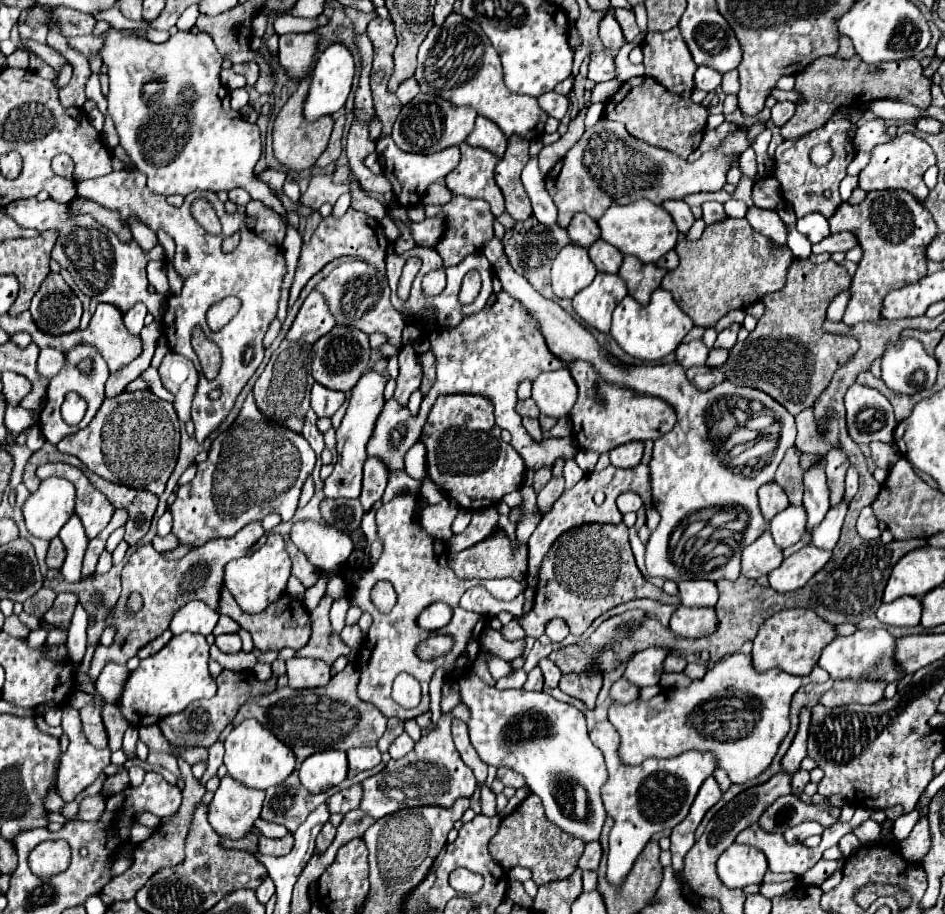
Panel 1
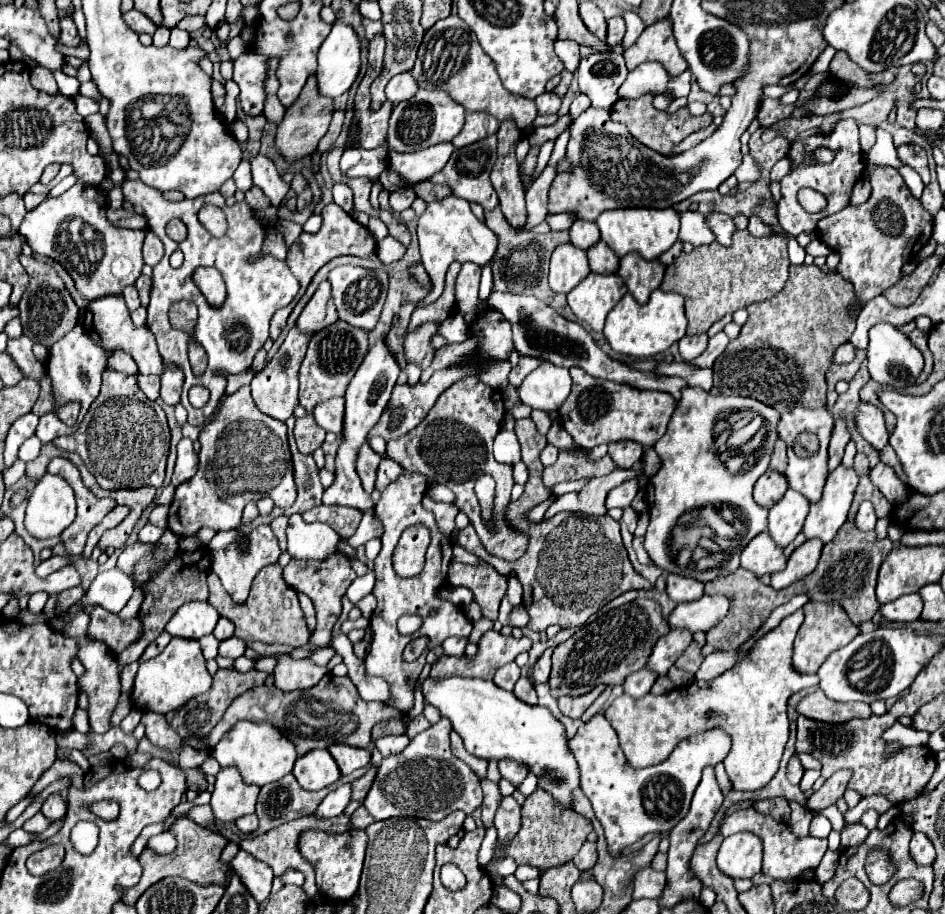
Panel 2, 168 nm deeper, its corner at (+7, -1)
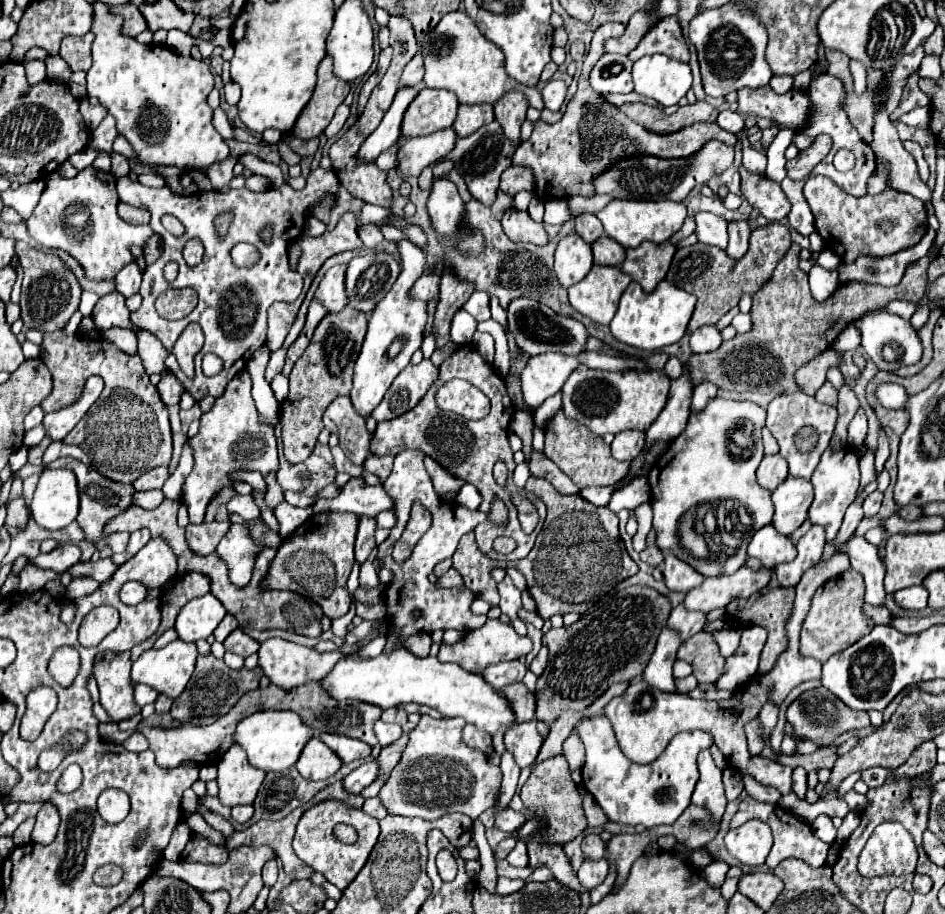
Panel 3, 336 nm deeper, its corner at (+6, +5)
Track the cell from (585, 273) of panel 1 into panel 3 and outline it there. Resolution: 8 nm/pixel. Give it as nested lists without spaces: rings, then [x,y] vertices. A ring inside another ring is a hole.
[[[569,234],[561,238],[555,250],[555,274],[563,288],[583,280],[593,266],[591,246],[583,242],[579,234]]]

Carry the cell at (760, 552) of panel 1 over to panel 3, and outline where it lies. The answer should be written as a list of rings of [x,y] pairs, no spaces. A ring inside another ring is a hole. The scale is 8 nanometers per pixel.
[[[771,524],[765,526],[765,530],[757,530],[753,534],[747,554],[753,558],[759,558],[765,568],[775,568],[781,562],[789,562],[795,558],[797,550],[789,536],[781,536]]]

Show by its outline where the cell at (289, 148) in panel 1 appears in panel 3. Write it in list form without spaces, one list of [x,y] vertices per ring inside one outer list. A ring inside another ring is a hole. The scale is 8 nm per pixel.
[[[323,58],[323,62],[317,68],[317,86],[307,102],[307,106],[301,110],[293,134],[301,140],[317,138],[331,122],[337,106],[345,100],[349,94],[349,84],[341,82],[333,76],[333,62],[331,58]]]

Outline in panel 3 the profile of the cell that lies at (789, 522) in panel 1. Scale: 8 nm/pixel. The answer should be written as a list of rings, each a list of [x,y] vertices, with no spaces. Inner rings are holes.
[[[789,476],[783,484],[779,484],[771,500],[775,504],[775,516],[773,526],[783,534],[789,536],[795,532],[807,518],[807,510],[813,502],[813,488],[811,482],[805,482],[801,478]]]

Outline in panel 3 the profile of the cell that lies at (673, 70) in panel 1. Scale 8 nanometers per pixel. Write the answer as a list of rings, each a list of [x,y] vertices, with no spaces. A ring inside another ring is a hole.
[[[667,16],[661,18],[657,24],[653,24],[641,38],[637,48],[633,48],[627,54],[627,58],[635,62],[645,54],[665,54],[679,62],[689,62],[689,48],[681,34],[677,16]]]

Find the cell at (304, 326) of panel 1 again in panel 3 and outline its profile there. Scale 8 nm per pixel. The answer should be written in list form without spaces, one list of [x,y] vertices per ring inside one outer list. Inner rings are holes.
[[[345,266],[329,268],[315,292],[315,300],[321,302],[321,306],[329,312],[341,312],[347,306],[343,282],[345,282]]]

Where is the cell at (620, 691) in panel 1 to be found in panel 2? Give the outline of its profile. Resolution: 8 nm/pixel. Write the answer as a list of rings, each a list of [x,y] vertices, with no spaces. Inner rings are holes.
[[[644,666],[640,672],[630,674],[622,686],[624,686],[626,694],[630,694],[632,698],[640,698],[640,696],[644,696],[644,694],[650,692],[650,688],[654,686],[656,678],[658,678],[656,672],[652,672],[650,668]]]

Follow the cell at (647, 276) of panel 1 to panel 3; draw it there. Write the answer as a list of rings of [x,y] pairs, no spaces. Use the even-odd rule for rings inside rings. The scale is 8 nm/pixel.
[[[643,242],[641,246],[627,250],[627,258],[621,264],[621,270],[639,282],[643,292],[653,292],[655,286],[665,278],[673,254],[675,246],[669,242]]]

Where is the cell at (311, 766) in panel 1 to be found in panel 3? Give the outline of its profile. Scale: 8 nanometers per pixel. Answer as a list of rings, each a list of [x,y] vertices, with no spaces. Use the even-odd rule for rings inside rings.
[[[311,738],[295,766],[305,780],[317,782],[331,778],[341,768],[341,764],[343,762],[337,758],[337,754],[333,754],[333,750],[329,750],[329,746],[325,746],[319,738]]]

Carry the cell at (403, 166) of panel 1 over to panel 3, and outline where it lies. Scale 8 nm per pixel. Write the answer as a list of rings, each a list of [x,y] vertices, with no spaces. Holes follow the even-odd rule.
[[[445,128],[445,130],[439,130],[437,134],[405,140],[397,154],[399,174],[419,176],[423,168],[427,168],[429,164],[443,160],[453,150],[455,142],[457,142],[457,136],[453,128]]]

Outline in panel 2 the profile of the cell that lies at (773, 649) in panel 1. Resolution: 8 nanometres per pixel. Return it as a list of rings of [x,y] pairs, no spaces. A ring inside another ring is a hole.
[[[808,602],[804,606],[804,612],[806,612],[806,620],[800,626],[798,636],[794,640],[794,668],[804,674],[814,674],[832,652],[850,644],[860,630],[856,624],[852,624],[852,620],[848,620],[848,614],[838,604]]]

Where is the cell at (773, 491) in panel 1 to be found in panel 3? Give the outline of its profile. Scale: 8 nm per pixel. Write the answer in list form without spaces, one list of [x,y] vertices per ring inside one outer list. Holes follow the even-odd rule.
[[[779,454],[775,456],[765,456],[761,466],[757,468],[757,480],[759,486],[773,492],[781,482],[785,482],[785,478],[789,476],[787,472],[787,462],[785,458],[781,458]]]

